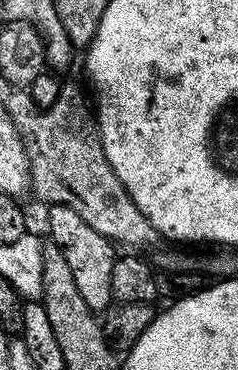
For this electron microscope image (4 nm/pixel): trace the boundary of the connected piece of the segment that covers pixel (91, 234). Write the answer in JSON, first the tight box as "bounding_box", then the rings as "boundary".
{"bounding_box":[47,205,117,312],"boundary":[[[52,205],[47,214],[47,230],[50,241],[61,248],[66,262],[69,263],[70,270],[73,271],[73,281],[77,283],[77,289],[81,291],[81,296],[85,299],[85,304],[89,304],[91,309],[102,312],[112,305],[113,299],[113,264],[117,257],[116,247],[111,239],[101,236],[97,228],[89,228],[77,212],[68,206]]]}

